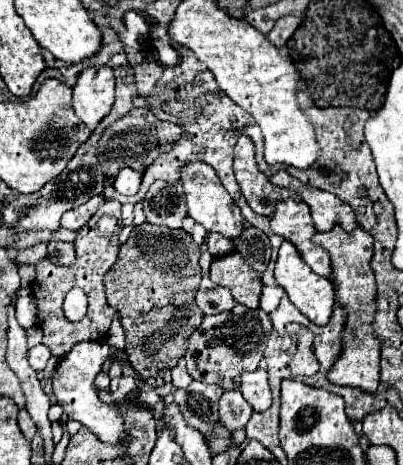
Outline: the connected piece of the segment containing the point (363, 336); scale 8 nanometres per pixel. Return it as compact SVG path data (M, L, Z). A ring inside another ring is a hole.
M334 226L330 232L318 232L314 242L330 252L332 258L332 282L336 286L336 300L342 302L342 308L348 314L350 328L344 330L344 350L342 356L332 366L328 378L340 386L356 386L366 392L376 394L380 386L380 340L374 336L372 318L376 312L376 282L372 274L372 236L356 228L354 232L346 232L340 226Z

